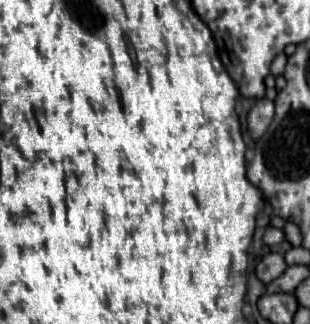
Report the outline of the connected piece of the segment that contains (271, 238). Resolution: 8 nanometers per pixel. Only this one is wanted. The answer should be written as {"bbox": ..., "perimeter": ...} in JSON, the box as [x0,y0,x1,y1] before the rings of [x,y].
{"bbox":[263,228,285,246],"perimeter":[[[267,228],[265,236],[263,236],[265,244],[269,246],[275,246],[275,244],[281,244],[285,240],[285,232],[281,228]]]}

